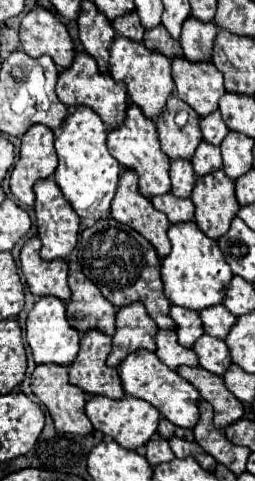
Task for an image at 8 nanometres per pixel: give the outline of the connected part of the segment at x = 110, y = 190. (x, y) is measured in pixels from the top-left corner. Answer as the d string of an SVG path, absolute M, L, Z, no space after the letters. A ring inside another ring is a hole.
M76 107L62 123L62 133L54 141L58 155L54 179L80 217L102 219L110 215L110 201L116 193L120 163L106 149L106 133L108 127L94 111L90 111L90 107Z

